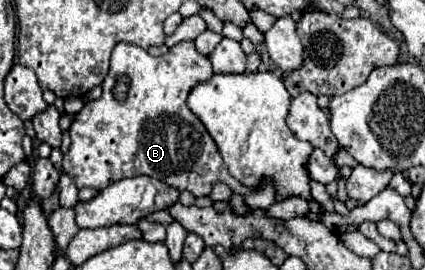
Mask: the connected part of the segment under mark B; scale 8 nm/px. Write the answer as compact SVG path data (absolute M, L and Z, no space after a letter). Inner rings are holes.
M118 42L110 56L106 80L102 82L102 96L88 100L68 130L70 150L62 162L64 172L78 188L94 190L102 190L122 178L146 174L172 188L188 190L196 198L208 196L218 182L228 184L240 196L254 192L254 188L244 186L228 174L208 130L186 106L190 90L210 76L212 64L196 52L194 42L180 42L164 56L152 56L136 44ZM120 74L128 74L130 78L130 92L122 102L112 96Z

